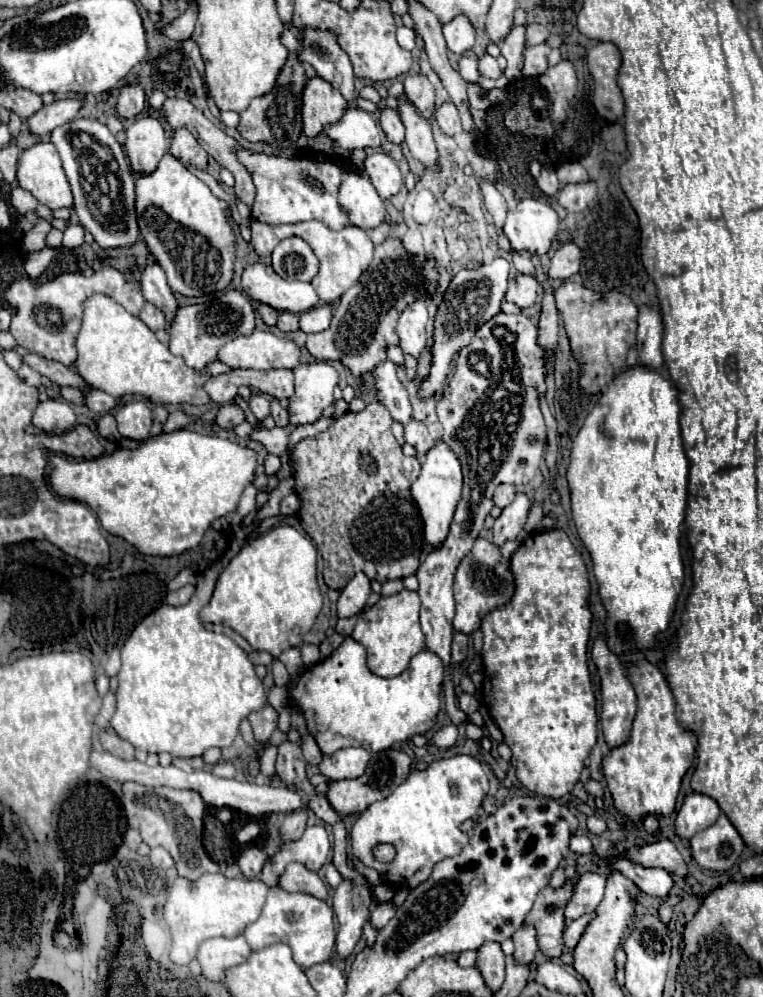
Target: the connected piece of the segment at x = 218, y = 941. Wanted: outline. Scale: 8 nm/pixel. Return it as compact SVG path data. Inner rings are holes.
M243 936L235 938L213 938L199 944L197 962L201 964L203 976L209 980L223 980L227 968L247 960L251 948Z

